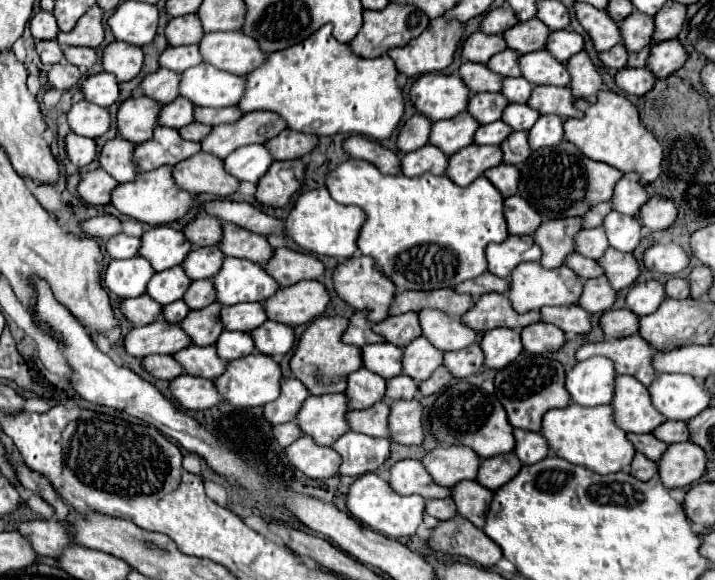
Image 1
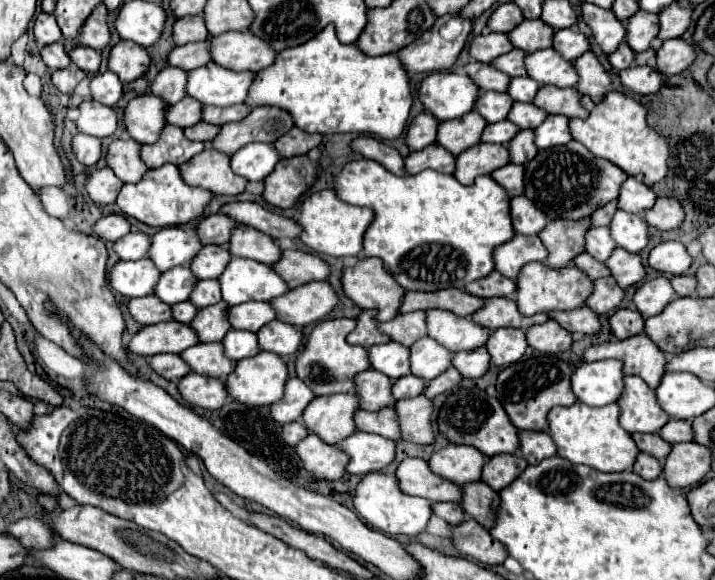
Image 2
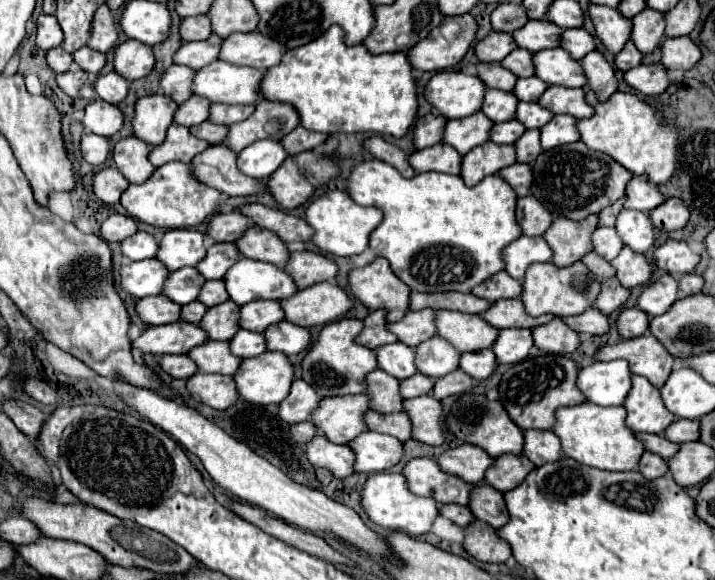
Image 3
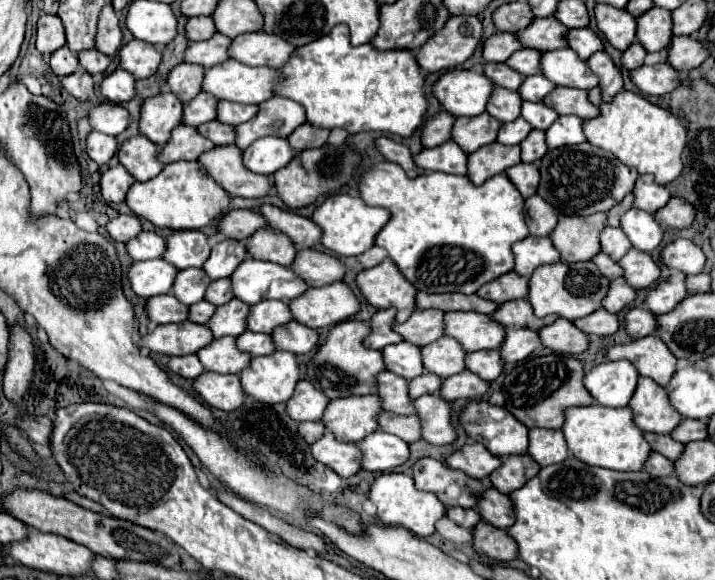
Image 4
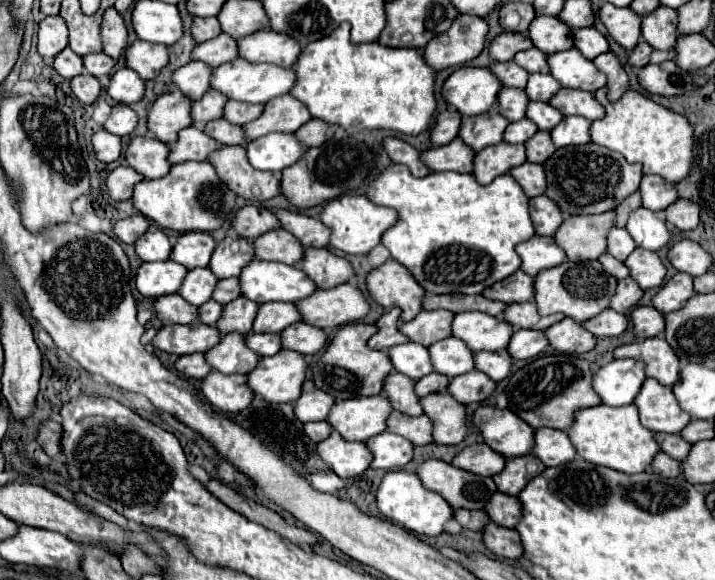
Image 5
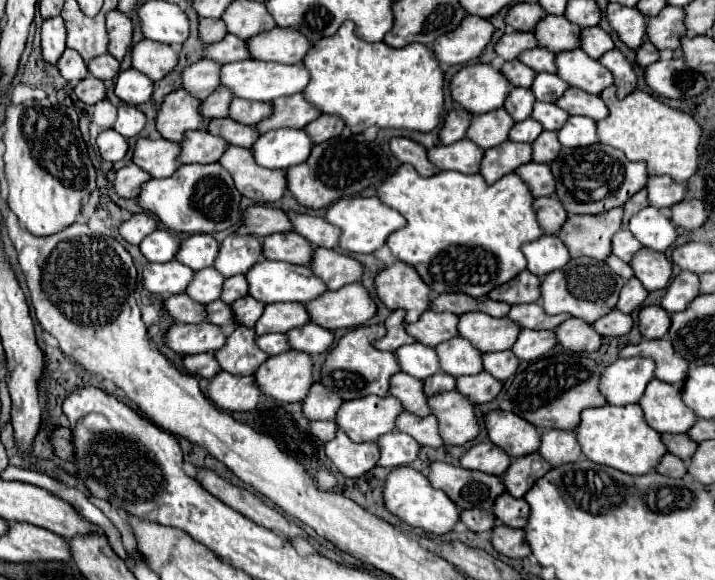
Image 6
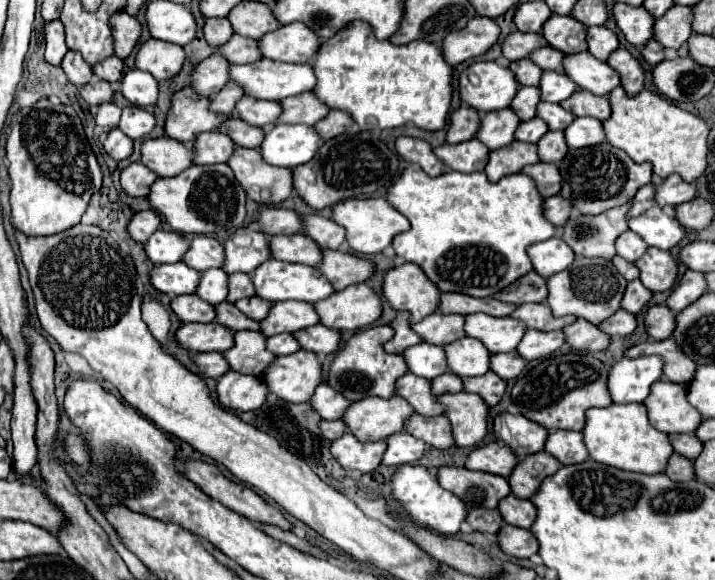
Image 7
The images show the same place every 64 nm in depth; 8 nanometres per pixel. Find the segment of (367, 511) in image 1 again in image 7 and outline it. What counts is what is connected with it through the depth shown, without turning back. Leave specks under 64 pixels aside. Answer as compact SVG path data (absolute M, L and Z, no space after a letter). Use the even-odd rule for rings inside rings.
M404 464L392 474L392 498L416 526L428 528L438 534L456 534L466 518L464 502L458 500L458 496L452 496L452 492L442 490L440 484L436 484L436 476L428 474L428 470L422 466Z

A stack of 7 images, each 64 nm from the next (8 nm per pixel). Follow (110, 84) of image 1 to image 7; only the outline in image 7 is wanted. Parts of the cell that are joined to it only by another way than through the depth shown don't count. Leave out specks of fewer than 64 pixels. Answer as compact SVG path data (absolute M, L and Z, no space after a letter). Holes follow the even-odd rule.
M128 70L120 80L122 96L132 102L134 106L148 106L156 104L158 100L158 82L154 76L148 76L148 72L140 70Z

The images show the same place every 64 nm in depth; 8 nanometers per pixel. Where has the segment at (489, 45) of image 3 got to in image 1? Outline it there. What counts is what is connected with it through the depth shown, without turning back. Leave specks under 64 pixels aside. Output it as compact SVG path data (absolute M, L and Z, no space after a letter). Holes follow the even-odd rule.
M474 32L472 36L468 36L462 44L462 60L468 62L480 62L486 64L490 60L490 56L494 56L500 50L506 50L506 42L502 36L490 36L484 32Z

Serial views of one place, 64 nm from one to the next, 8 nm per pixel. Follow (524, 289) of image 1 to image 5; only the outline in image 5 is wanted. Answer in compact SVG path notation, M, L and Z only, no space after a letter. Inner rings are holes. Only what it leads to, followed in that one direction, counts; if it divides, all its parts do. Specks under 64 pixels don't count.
M584 260L584 262L562 262L554 268L540 270L534 278L534 302L540 316L548 316L554 312L562 312L564 316L584 322L590 316L600 314L600 310L608 308L608 300L616 290L616 278L608 276L604 268L600 268L598 260Z

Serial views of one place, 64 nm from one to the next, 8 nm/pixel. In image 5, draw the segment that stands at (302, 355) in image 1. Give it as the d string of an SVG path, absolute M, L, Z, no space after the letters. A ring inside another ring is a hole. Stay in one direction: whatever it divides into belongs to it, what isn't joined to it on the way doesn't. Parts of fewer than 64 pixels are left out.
M354 322L354 324L342 326L334 334L334 338L326 346L324 354L318 358L318 362L312 368L312 382L316 384L316 388L324 390L326 394L334 396L336 400L380 394L382 380L388 372L392 372L392 364L390 364L386 352L368 348L366 342L374 332L376 332L376 328L372 324L364 324L364 322Z

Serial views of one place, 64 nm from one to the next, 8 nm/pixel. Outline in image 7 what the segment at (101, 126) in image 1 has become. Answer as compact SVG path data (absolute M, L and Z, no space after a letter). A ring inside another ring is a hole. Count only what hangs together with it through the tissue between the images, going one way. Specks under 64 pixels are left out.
M126 106L122 110L122 118L120 118L118 128L132 140L142 138L154 128L154 116L138 106L130 106L130 108Z

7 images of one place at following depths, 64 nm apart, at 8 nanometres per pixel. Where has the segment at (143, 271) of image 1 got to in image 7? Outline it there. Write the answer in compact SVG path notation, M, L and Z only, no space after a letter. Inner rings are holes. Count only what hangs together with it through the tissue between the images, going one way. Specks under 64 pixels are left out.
M182 262L160 264L160 266L154 266L154 268L150 270L150 284L152 284L158 292L168 294L168 296L170 296L170 292L172 292L174 296L194 294L198 276L200 276L200 272L196 272L194 268L184 266Z

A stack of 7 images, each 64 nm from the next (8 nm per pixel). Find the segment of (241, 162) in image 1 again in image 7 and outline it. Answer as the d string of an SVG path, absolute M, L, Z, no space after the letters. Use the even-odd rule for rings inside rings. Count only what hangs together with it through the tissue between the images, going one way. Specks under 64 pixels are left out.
M282 124L266 132L260 154L270 166L294 168L312 160L316 148L320 148L320 136L312 126Z

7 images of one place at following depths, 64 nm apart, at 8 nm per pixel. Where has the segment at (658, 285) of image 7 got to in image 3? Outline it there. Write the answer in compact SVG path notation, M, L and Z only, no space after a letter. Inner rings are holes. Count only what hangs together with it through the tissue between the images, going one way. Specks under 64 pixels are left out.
M624 246L620 254L614 260L610 260L610 264L616 268L616 278L620 280L620 284L628 290L650 282L650 262L644 258L644 254L634 254L628 246Z

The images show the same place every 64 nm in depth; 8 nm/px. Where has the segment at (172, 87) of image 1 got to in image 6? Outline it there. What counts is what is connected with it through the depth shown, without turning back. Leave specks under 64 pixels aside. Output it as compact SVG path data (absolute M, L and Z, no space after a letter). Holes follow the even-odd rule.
M198 60L182 70L182 88L194 98L204 100L220 86L220 64L214 60Z

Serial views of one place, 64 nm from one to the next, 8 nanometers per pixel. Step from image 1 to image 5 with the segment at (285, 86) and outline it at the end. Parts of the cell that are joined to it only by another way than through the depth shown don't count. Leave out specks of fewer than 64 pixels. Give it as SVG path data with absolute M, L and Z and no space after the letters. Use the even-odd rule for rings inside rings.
M340 24L336 32L310 42L302 48L294 64L296 82L290 90L310 110L312 118L324 120L328 124L342 126L348 134L362 130L394 130L402 134L416 136L432 126L432 116L436 110L434 98L434 70L426 66L422 54L416 48L386 48L378 42L352 44L350 24Z

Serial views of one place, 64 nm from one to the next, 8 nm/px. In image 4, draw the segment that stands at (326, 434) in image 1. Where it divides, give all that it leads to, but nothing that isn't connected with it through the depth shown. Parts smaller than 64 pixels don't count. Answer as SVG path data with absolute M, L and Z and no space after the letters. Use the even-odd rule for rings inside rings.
M348 396L330 400L320 422L340 442L358 442L378 430L376 416L382 412L378 396Z

